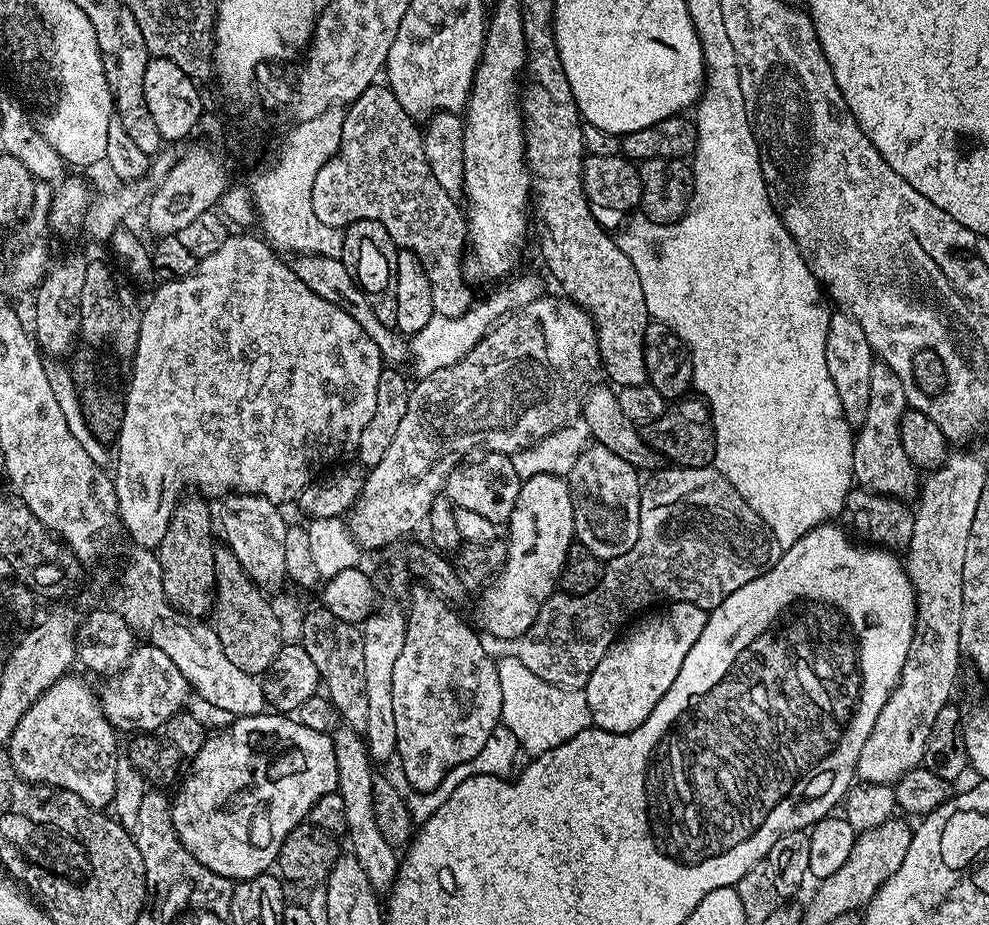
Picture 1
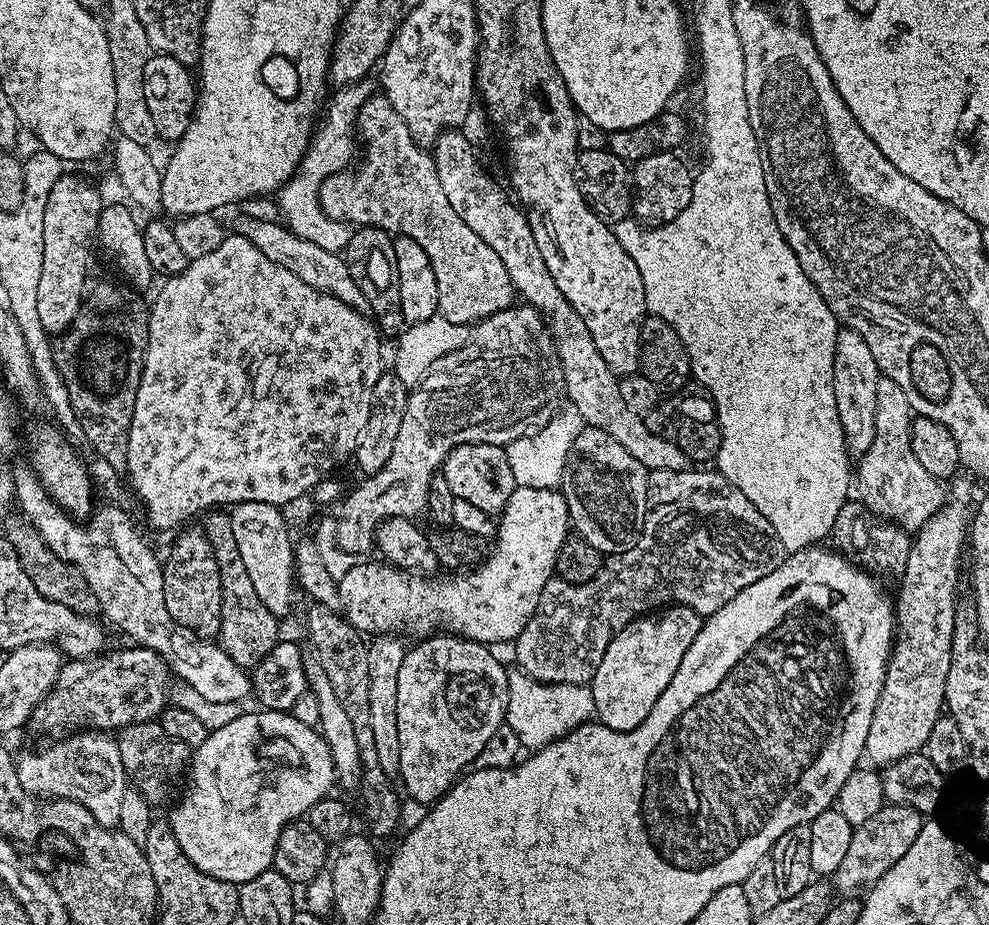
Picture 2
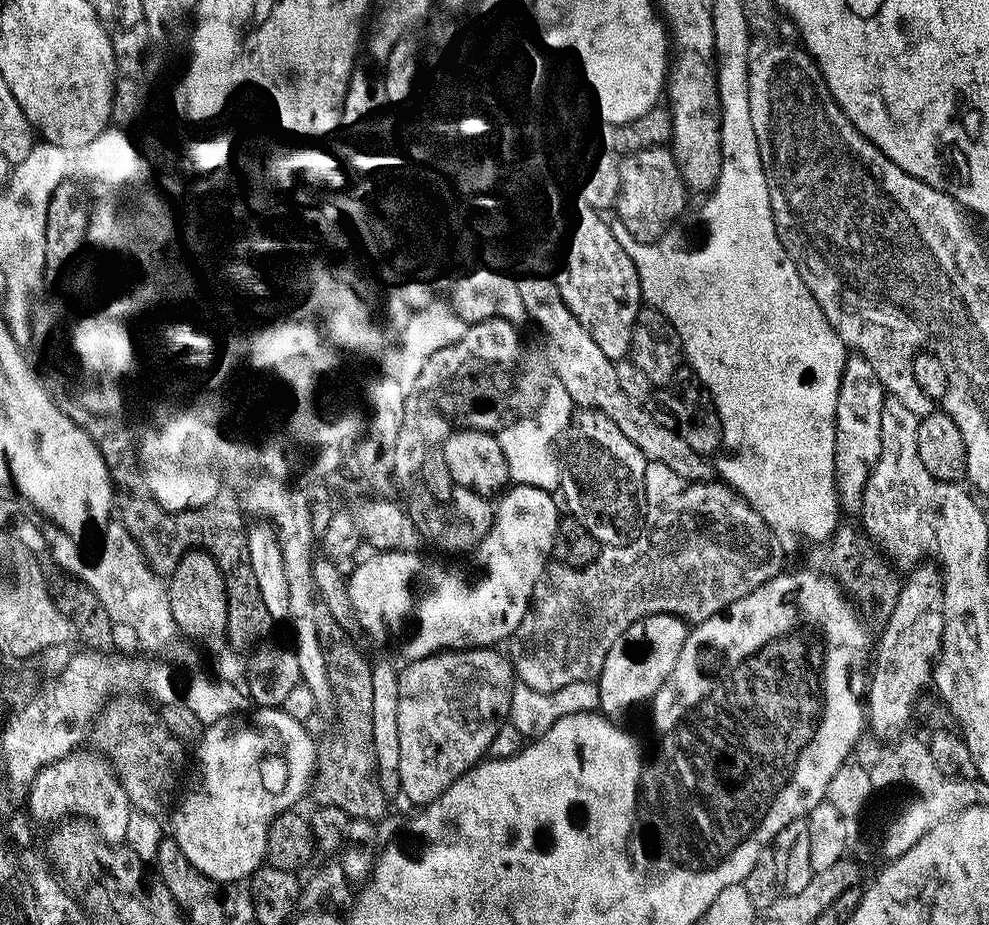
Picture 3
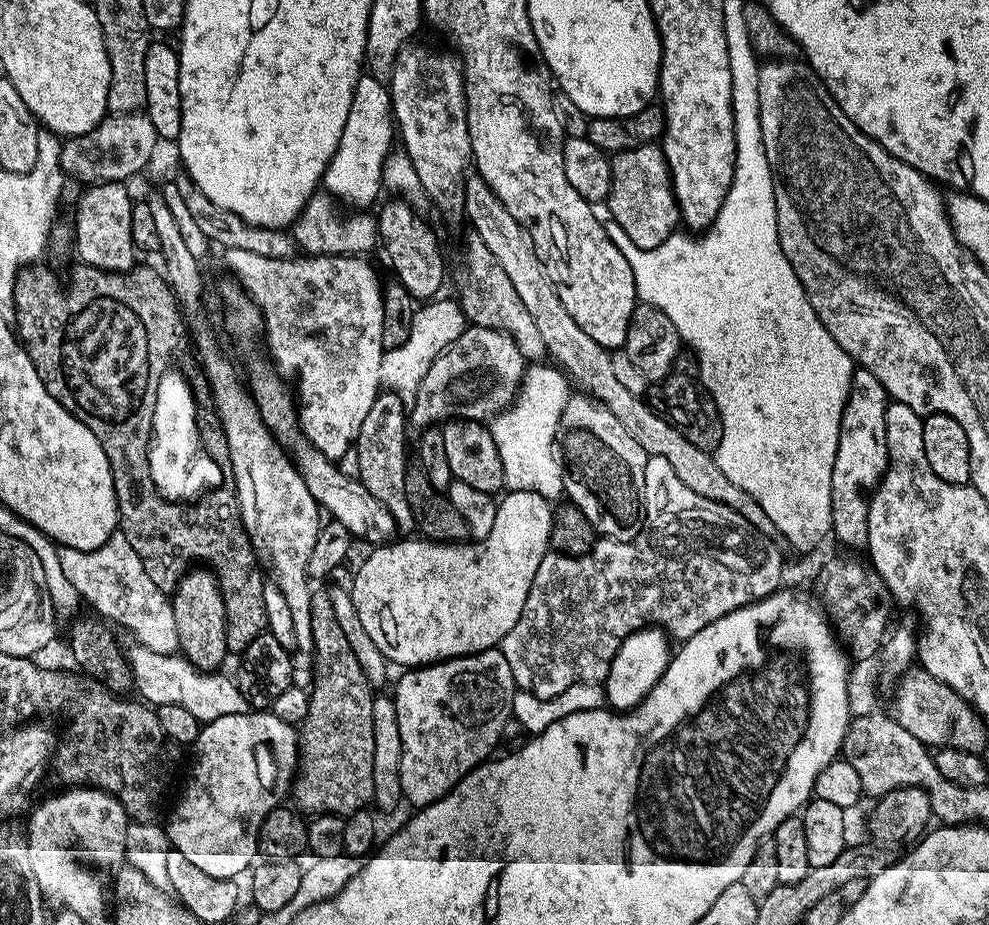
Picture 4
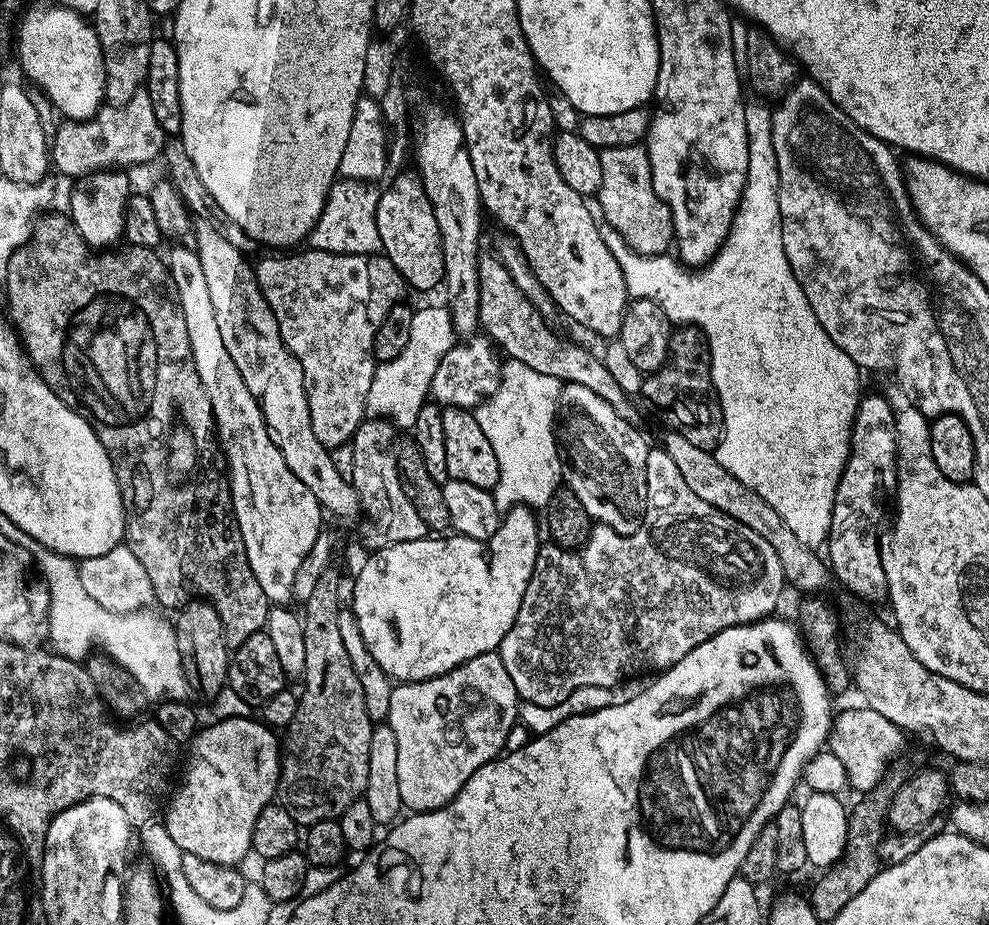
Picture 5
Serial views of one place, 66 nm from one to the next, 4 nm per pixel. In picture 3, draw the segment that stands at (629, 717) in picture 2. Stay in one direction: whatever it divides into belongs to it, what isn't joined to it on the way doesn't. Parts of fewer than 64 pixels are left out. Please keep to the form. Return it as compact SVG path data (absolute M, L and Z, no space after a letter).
M665 612L634 622L624 631L622 638L610 646L610 654L606 654L606 662L602 662L598 677L599 711L609 720L620 722L639 704L647 705L658 694L662 682L670 678L670 670L674 670L674 662L678 662L678 654L682 654L682 646L686 646L689 631L687 623Z

